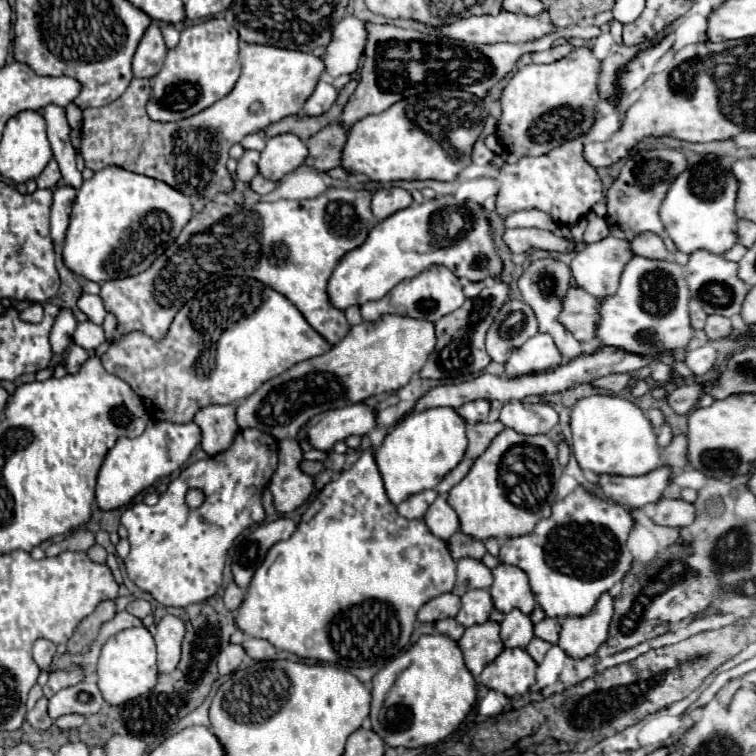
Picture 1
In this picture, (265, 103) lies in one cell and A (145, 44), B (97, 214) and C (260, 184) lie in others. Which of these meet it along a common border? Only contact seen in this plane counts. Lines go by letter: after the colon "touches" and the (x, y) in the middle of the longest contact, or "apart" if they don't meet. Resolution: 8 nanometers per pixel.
A: touches (142, 77)
B: touches (143, 175)
C: apart

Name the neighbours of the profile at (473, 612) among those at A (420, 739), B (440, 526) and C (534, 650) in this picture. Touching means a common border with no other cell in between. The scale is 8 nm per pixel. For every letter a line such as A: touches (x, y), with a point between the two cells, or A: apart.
A: apart
B: apart
C: apart

